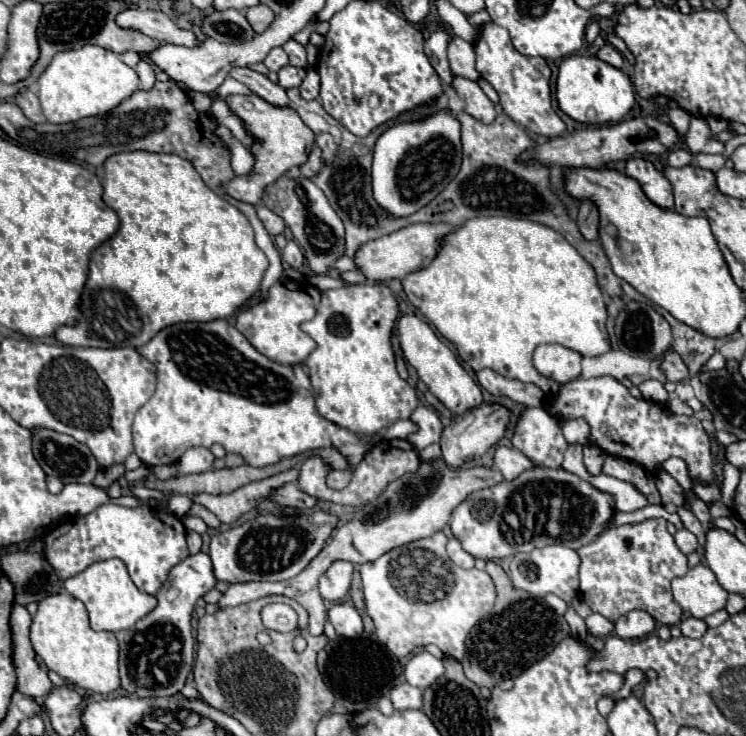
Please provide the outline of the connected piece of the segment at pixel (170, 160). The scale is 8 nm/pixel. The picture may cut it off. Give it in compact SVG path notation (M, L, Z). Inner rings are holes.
M131 151L131 153L117 153L111 155L105 161L105 183L103 183L103 201L119 215L121 219L121 227L119 231L105 243L101 243L93 255L91 255L91 267L89 267L89 279L83 291L83 299L81 299L81 311L83 311L83 319L75 325L75 327L59 327L55 337L65 343L65 345L79 345L79 347L141 347L145 345L151 337L155 337L163 327L175 325L175 323L185 323L185 321L215 321L215 319L227 319L231 315L235 315L239 311L239 307L243 307L251 297L255 297L255 293L261 287L263 275L269 267L269 261L265 257L265 253L255 245L255 237L253 237L253 229L247 221L247 217L233 207L231 203L227 203L225 199L221 199L213 189L209 189L203 179L199 177L199 173L193 169L193 165L177 155L167 155L167 153L149 153L149 151Z

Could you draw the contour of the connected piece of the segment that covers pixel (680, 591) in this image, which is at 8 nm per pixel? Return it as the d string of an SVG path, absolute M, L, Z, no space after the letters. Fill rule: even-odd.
M703 563L689 569L685 577L673 579L671 591L681 609L697 619L705 619L727 603L727 591L719 585L715 573Z

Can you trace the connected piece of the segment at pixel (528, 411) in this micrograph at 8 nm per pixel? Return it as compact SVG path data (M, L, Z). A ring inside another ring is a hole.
M537 407L523 409L511 443L537 465L551 469L559 469L559 459L567 449L567 441L555 419L551 419L545 409Z

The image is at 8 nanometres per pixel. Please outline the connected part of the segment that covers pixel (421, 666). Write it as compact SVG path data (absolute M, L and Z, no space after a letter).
M421 651L417 655L413 655L407 665L405 665L405 679L407 683L419 687L419 689L427 689L431 687L431 683L435 683L435 679L439 679L439 675L443 675L443 661L433 657L427 651Z

